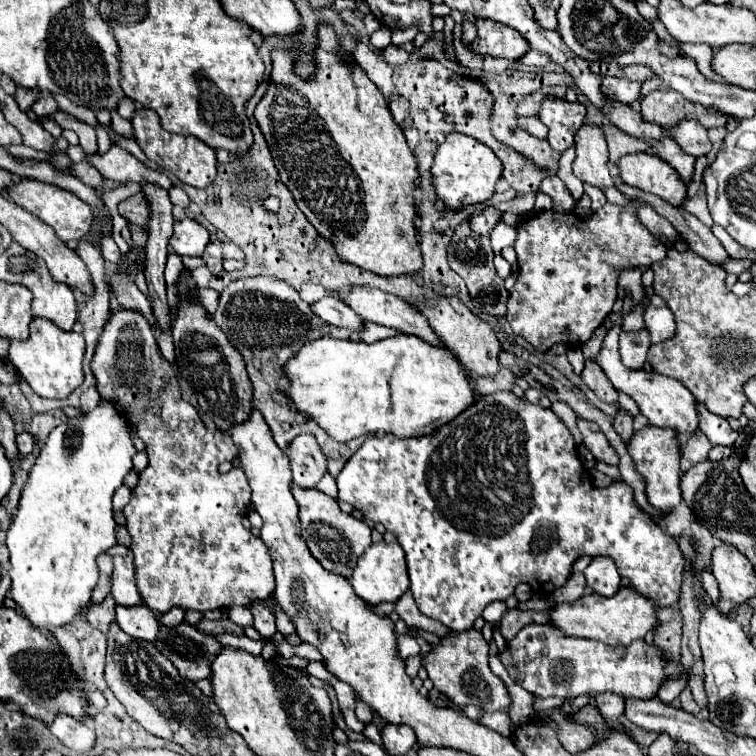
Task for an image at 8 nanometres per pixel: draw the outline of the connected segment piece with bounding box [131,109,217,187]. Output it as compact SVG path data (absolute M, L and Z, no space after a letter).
M153 109L135 111L131 123L133 123L137 145L163 171L173 173L179 181L193 185L193 187L207 187L209 183L213 183L215 173L217 173L217 159L215 159L215 151L211 147L207 147L203 141L199 141L193 135L175 135L175 133L165 131L159 125L159 117Z

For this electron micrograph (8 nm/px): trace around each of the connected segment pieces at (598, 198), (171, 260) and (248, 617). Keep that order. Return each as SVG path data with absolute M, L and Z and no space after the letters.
M584 183L584 192L591 199L591 210L594 212L603 207L603 205L605 205L605 203L607 202L602 190L597 189L592 185L589 185L588 183Z
M169 251L169 257L167 257L167 267L165 267L165 279L167 279L167 285L175 283L179 279L183 271L183 263L181 263L181 257L175 255L173 251Z
M233 606L227 610L228 618L241 627L253 625L253 615L249 608Z

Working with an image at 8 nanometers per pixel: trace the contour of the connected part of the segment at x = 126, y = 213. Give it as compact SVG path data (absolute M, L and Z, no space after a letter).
M135 193L119 203L119 215L123 215L129 223L147 227L149 223L149 201L145 201L145 193Z

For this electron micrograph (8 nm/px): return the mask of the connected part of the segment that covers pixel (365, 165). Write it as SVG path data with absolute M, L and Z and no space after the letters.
M327 27L319 29L319 47L315 49L315 61L317 61L317 77L311 83L301 81L299 77L293 75L293 51L273 51L273 73L271 73L271 85L265 93L265 97L259 101L259 105L255 107L255 119L269 143L275 167L279 169L279 177L281 181L289 187L289 191L295 197L297 207L303 211L303 215L309 219L309 223L317 229L317 233L321 233L321 237L325 237L327 241L333 241L333 247L337 249L337 255L341 257L341 261L357 265L359 269L369 269L371 273L381 273L381 277L393 277L393 275L413 275L423 267L423 257L421 257L421 249L419 249L419 237L417 237L417 229L415 229L415 217L417 217L417 205L415 205L415 191L417 191L417 179L419 179L419 171L417 171L417 163L415 157L403 137L403 131L399 127L399 123L393 121L391 113L389 113L389 103L387 99L381 95L381 91L375 87L375 83L369 81L369 77L361 71L359 65L355 65L355 61L351 61L349 57L345 57L345 53L339 49L335 33Z

